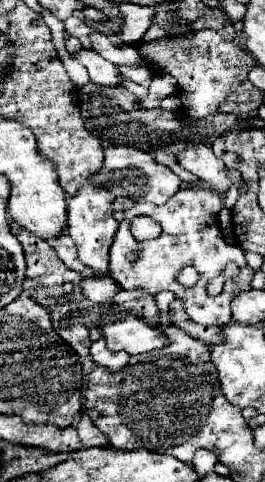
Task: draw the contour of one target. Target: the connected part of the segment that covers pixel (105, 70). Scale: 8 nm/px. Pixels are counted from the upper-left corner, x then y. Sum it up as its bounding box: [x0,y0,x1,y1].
[74,49,122,87]

